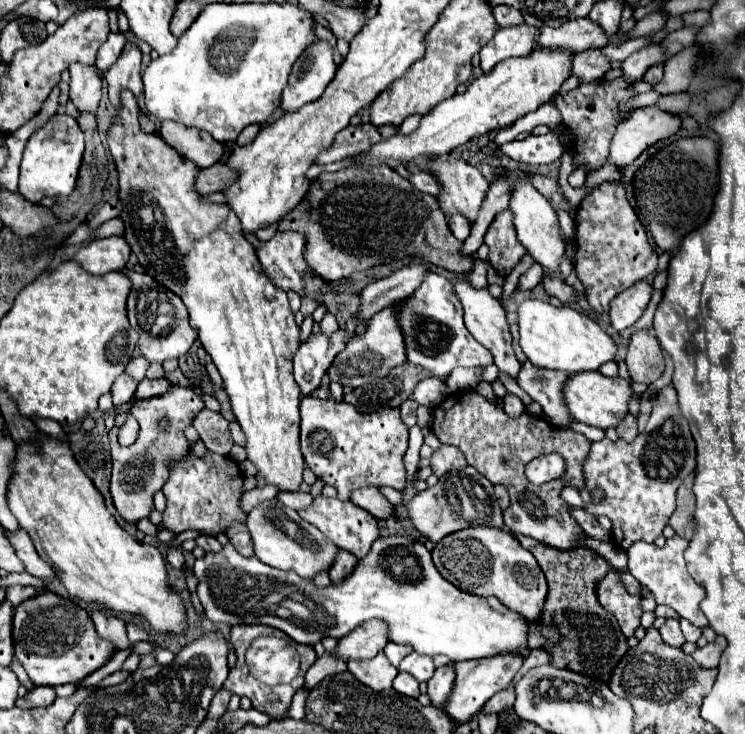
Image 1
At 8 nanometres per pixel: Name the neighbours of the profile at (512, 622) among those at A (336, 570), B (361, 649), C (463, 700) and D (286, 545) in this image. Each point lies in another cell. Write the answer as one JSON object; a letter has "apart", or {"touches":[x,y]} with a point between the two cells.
{"A":{"touches":[346,575]},"B":{"touches":[365,622]},"C":{"touches":[492,655]},"D":{"touches":[281,569]}}

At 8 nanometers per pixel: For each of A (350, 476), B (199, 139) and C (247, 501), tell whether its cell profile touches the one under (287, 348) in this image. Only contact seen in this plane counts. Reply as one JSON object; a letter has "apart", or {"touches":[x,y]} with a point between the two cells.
{"A":{"touches":[299,433]},"B":{"touches":[177,151]},"C":{"touches":[274,486]}}

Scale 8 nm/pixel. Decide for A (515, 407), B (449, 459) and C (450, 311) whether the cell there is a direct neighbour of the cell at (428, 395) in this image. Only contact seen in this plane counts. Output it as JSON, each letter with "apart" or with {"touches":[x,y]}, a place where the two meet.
{"A":"apart","B":"apart","C":{"touches":[436,378]}}

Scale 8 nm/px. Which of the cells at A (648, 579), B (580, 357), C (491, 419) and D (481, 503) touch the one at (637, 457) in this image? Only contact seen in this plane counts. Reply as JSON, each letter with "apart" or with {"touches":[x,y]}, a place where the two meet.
{"A":{"touches":[638,541]},"B":"apart","C":{"touches":[581,466]},"D":"apart"}

